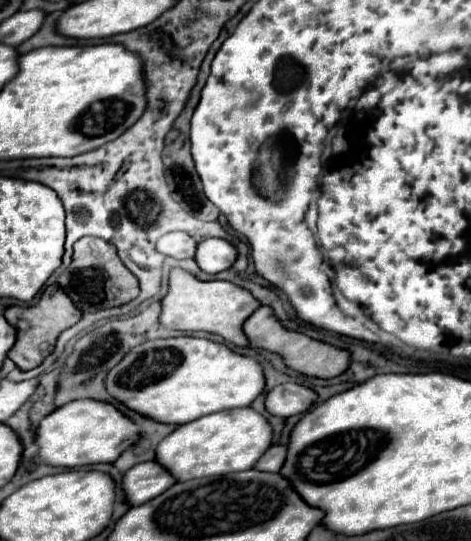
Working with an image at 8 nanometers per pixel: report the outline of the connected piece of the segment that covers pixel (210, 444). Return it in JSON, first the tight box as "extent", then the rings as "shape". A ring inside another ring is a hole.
{"extent":[154,407,272,483],"shape":[[[250,407],[228,409],[176,427],[158,443],[154,461],[158,461],[158,465],[162,465],[178,483],[182,483],[200,477],[252,469],[252,465],[258,461],[258,455],[262,455],[270,443],[272,427],[260,413]]]}

